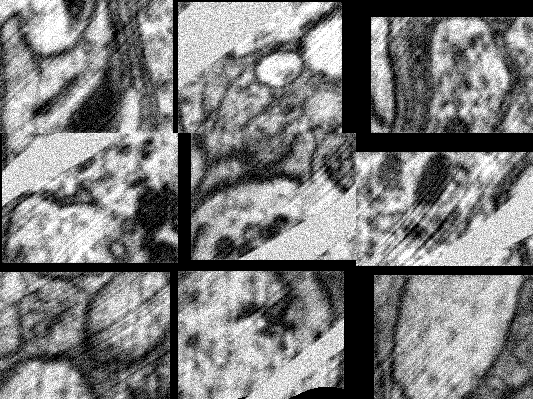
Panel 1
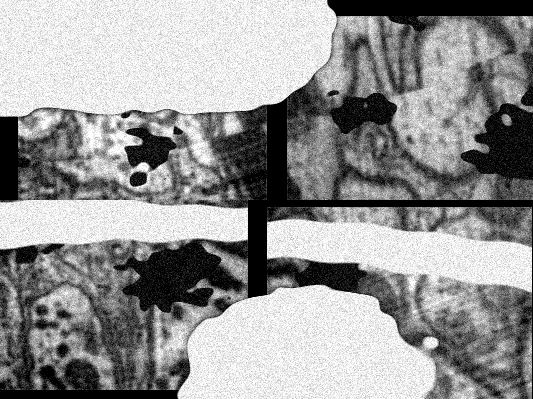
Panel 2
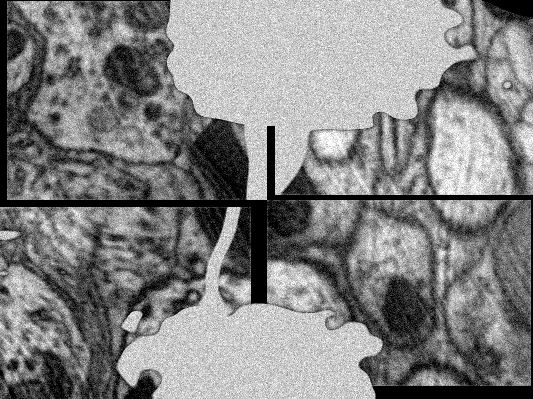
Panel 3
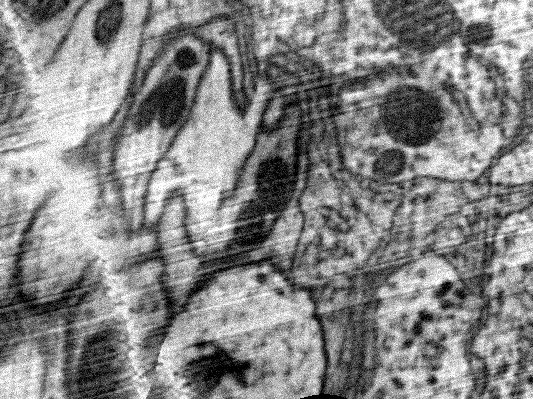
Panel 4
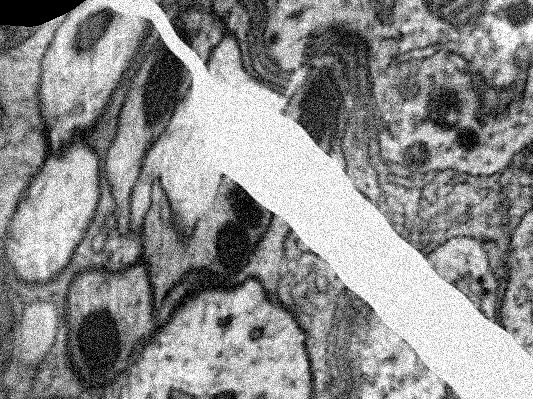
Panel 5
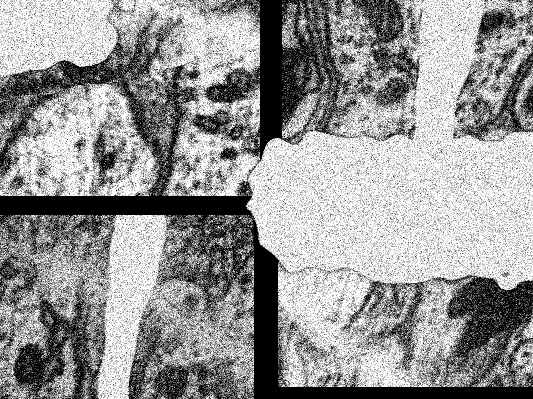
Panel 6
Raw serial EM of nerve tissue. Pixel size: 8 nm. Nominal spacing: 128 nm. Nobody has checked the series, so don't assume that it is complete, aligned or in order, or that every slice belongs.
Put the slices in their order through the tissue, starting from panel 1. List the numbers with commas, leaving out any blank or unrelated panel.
1, 6, 2, 3, 5, 4

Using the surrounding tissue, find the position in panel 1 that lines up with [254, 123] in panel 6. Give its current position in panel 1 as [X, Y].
[93, 194]

